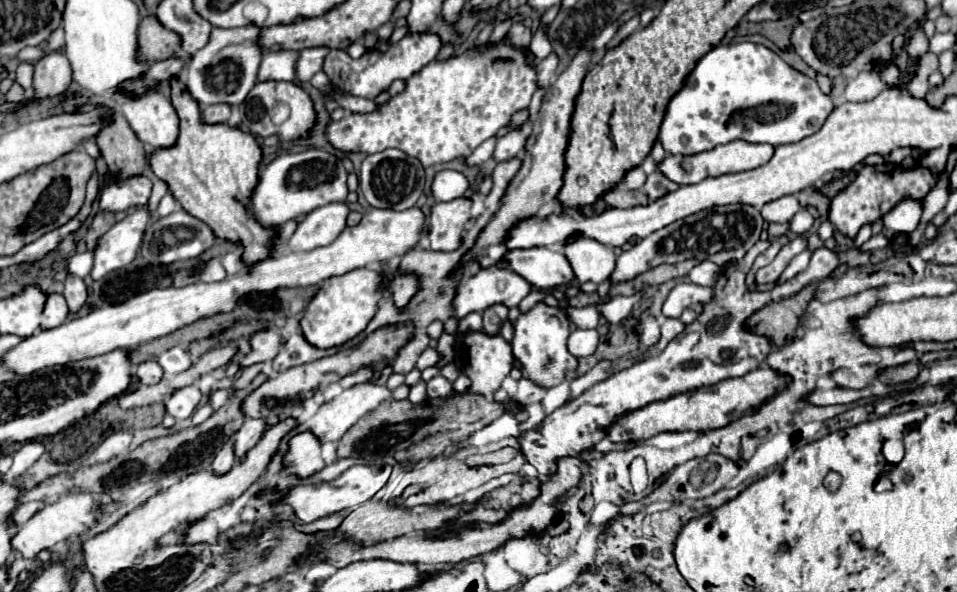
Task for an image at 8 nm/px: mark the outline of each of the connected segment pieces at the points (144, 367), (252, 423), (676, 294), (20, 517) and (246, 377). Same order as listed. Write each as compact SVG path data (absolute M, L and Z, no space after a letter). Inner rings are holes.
M148 360L148 362L144 362L144 364L140 364L138 366L138 370L136 370L136 376L140 378L140 382L142 384L146 384L146 386L150 386L150 384L156 384L156 382L160 382L162 380L162 368L154 362L154 360Z
M248 418L244 422L244 426L234 436L234 456L236 456L236 462L246 458L246 452L258 444L262 434L264 434L264 422L262 420Z
M678 284L668 294L662 314L666 318L678 318L686 308L694 304L708 304L712 300L712 288L704 288L698 284Z
M28 502L28 504L22 504L16 512L14 512L14 522L16 524L24 524L26 520L30 520L38 510L44 508L46 502Z
M254 364L254 366L250 366L250 368L246 368L244 372L240 372L240 376L238 376L238 380L234 380L234 384L230 386L230 394L232 392L238 392L238 390L242 390L242 388L246 388L250 382L252 382L252 378L258 374L258 372L262 372L262 364Z

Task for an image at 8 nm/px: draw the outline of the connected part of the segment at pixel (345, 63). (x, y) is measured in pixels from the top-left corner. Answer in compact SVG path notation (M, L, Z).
M424 32L424 34L410 34L410 36L404 36L398 44L390 44L388 52L386 54L380 54L376 50L368 50L362 58L354 60L350 58L344 50L330 50L326 60L324 60L324 72L328 74L330 78L330 84L340 90L340 92L346 92L346 94L352 94L352 96L362 96L362 98L368 98L368 100L374 100L378 94L382 94L384 90L388 90L388 86L396 80L396 78L410 78L412 74L420 72L426 64L430 64L438 50L440 50L440 38L430 34L430 32Z

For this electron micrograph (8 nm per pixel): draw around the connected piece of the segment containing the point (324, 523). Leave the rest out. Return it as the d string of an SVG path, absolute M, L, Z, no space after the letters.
M330 514L330 516L318 518L318 520L316 520L316 522L312 522L312 524L302 524L302 526L300 526L300 530L302 530L302 532L308 532L308 534L318 532L318 530L336 530L336 528L340 526L342 518L344 518L342 514Z

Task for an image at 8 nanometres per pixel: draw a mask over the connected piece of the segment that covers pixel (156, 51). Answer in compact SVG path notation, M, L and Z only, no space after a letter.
M156 16L142 18L138 28L138 62L156 62L180 52L180 38L172 30L164 30Z

